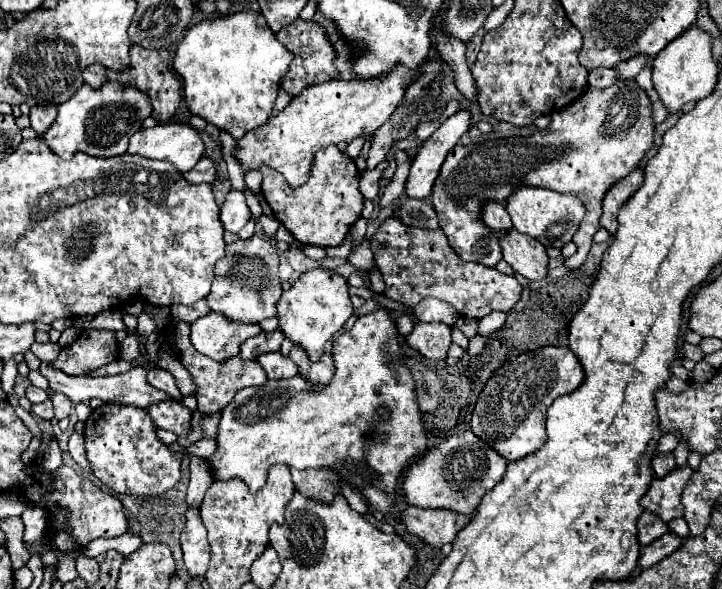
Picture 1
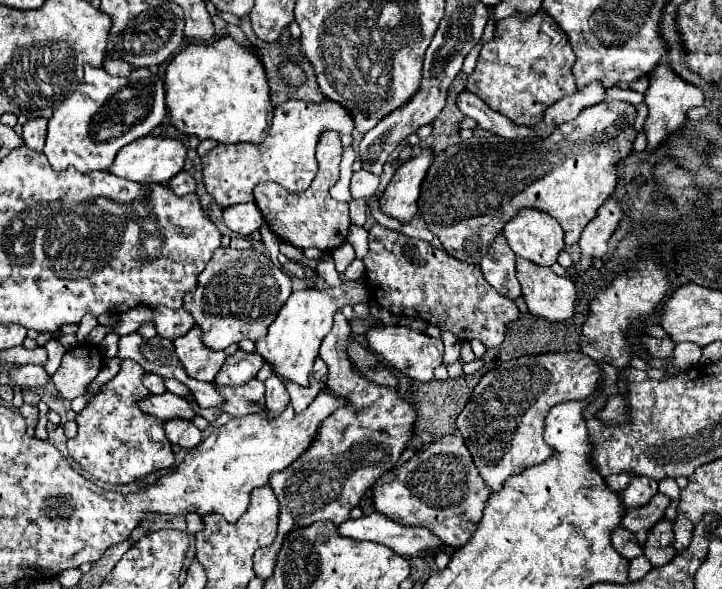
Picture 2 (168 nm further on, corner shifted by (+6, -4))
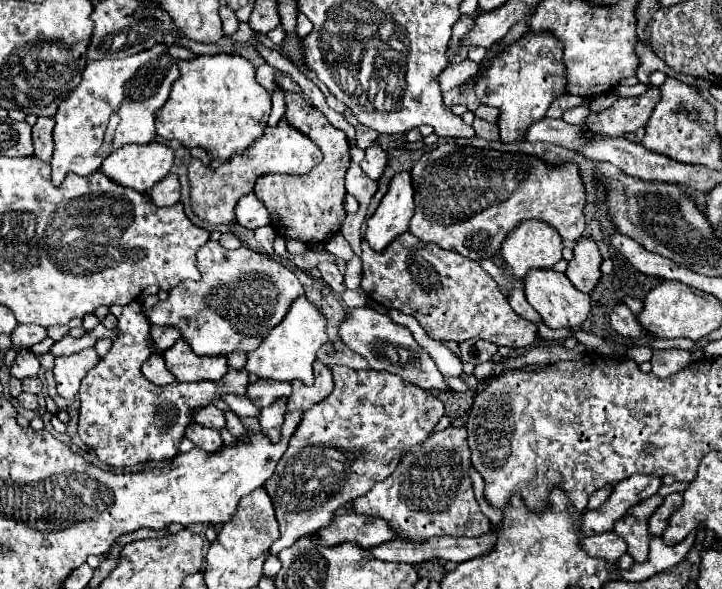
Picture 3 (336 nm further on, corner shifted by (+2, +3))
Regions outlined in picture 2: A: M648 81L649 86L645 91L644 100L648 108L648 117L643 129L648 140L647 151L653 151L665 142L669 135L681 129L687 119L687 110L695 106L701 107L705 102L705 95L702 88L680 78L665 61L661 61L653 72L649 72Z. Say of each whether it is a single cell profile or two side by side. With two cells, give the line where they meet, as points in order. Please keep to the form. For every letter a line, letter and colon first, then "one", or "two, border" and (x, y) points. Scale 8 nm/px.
A: one

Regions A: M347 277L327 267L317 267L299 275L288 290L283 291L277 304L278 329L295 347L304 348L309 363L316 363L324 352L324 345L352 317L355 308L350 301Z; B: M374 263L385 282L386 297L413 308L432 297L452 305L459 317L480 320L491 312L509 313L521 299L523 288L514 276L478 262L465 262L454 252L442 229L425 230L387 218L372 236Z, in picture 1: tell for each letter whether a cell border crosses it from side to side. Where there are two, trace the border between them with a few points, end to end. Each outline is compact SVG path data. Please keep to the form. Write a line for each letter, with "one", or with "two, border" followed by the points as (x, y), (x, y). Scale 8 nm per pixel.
A: one
B: one

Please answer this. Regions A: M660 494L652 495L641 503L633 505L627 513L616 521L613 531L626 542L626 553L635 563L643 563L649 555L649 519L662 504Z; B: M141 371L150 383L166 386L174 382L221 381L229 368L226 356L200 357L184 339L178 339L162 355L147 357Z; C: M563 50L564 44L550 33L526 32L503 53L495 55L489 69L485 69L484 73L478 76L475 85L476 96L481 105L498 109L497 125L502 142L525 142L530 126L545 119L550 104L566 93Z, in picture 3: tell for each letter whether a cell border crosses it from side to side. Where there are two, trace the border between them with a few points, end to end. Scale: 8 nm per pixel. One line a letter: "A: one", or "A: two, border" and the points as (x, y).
A: one
B: two, border (161, 355), (165, 367), (174, 377), (175, 381)
C: one

